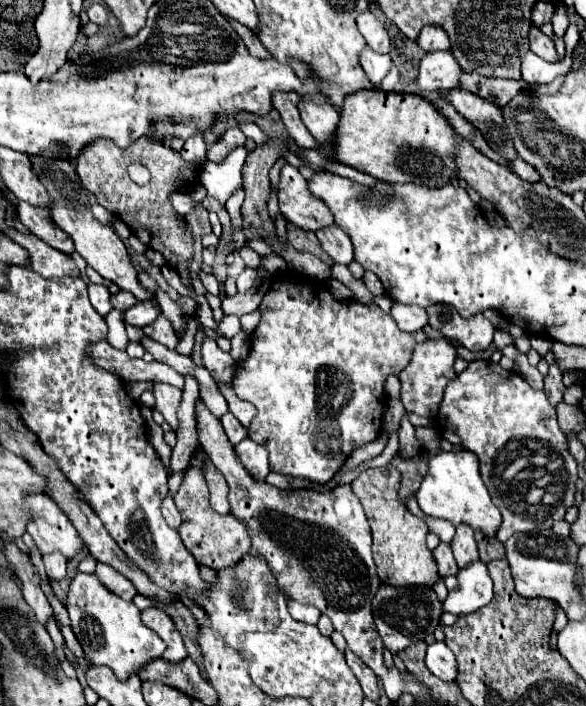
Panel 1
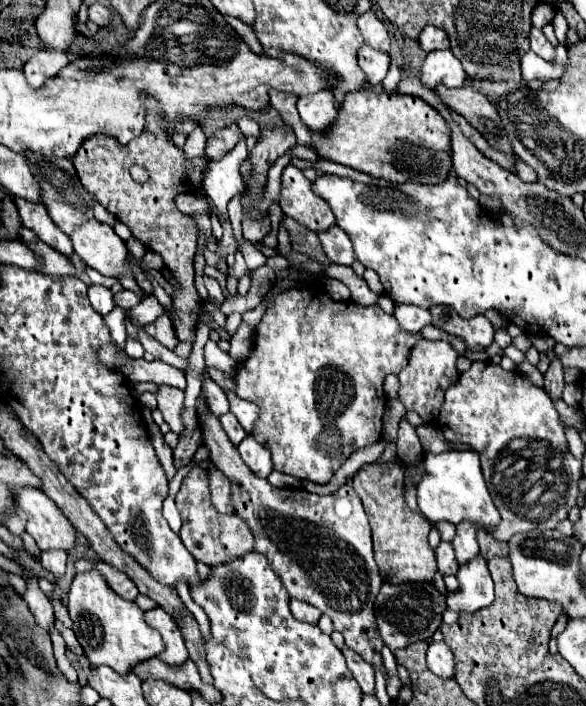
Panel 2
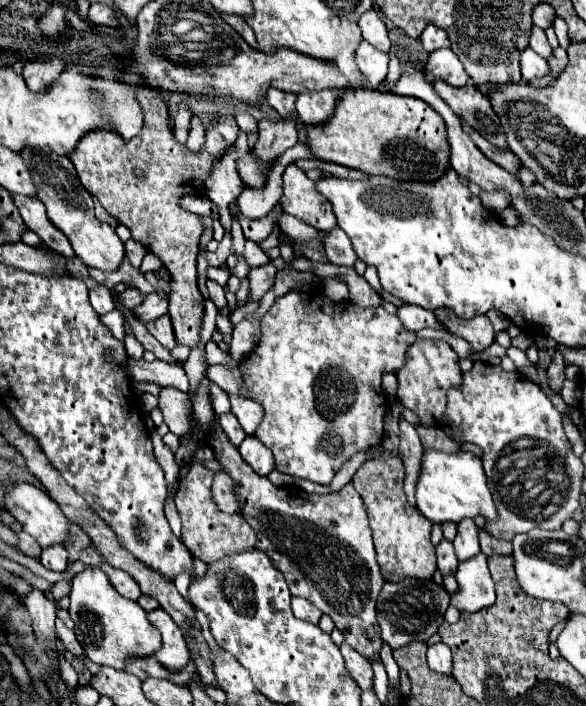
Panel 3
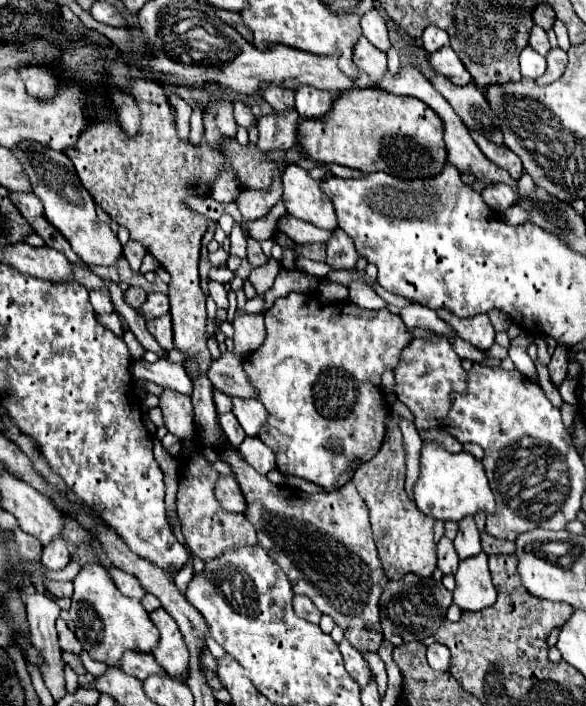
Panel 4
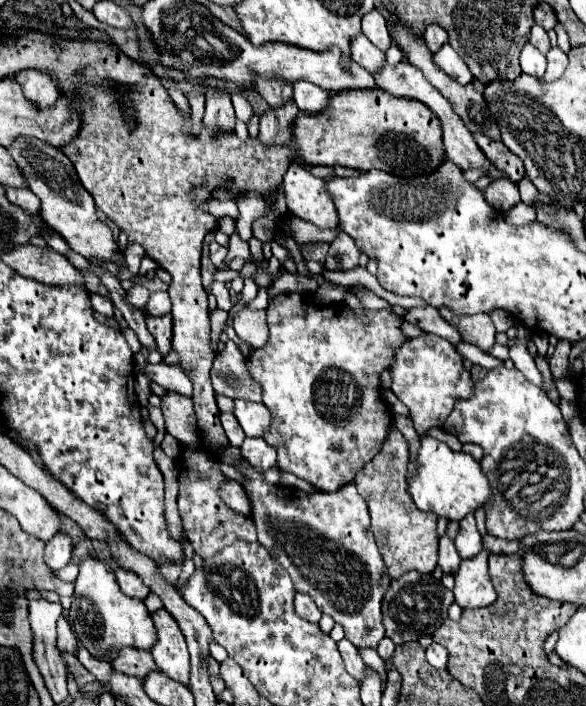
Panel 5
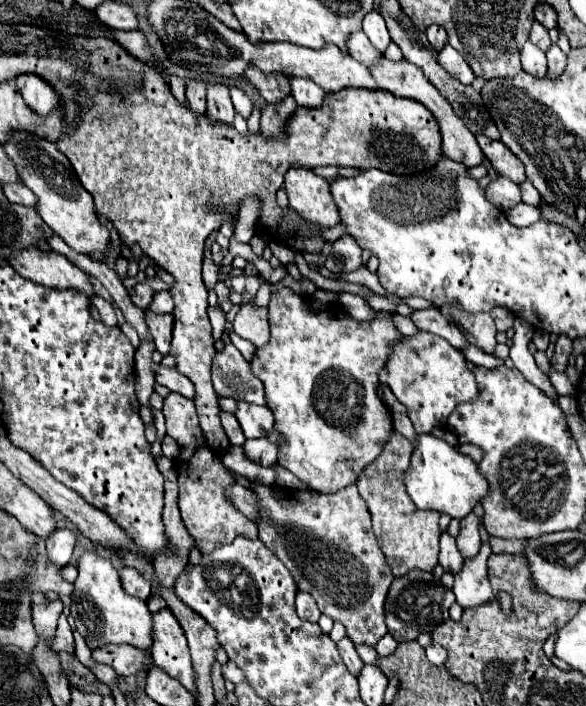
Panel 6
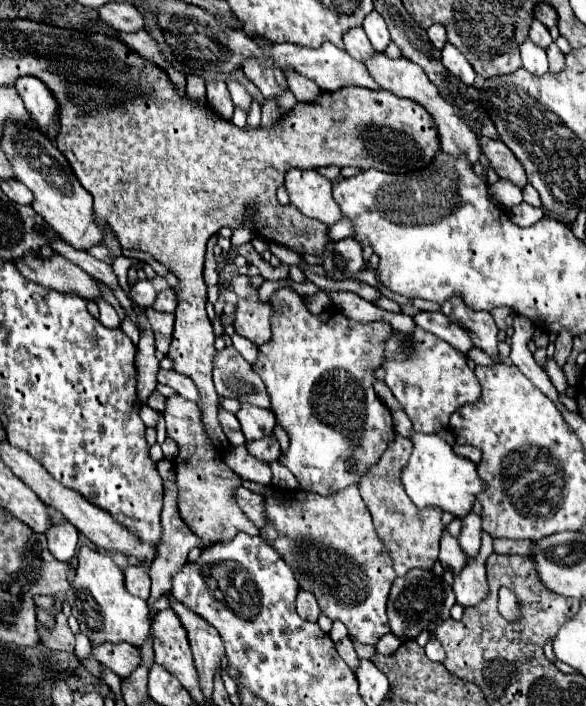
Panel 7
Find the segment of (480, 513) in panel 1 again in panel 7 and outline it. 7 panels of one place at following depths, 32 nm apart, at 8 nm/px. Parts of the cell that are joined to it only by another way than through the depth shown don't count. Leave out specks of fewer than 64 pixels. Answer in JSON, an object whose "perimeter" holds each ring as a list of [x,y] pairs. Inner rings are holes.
{"perimeter":[[[412,430],[408,438],[414,450],[408,464],[402,468],[402,476],[400,476],[406,488],[406,494],[420,508],[438,506],[446,512],[452,512],[456,518],[464,518],[472,510],[476,494],[484,490],[484,482],[478,478],[476,464],[472,464],[462,456],[456,456],[452,446],[446,444],[436,434],[420,434]]]}

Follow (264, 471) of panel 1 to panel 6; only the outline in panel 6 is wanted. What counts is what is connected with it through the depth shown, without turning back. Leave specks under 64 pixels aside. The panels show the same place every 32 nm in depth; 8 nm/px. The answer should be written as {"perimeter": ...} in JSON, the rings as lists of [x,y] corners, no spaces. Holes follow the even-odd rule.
{"perimeter":[[[268,438],[246,440],[244,450],[248,458],[252,458],[254,462],[260,462],[262,466],[272,466],[278,460],[278,444],[270,442]]]}

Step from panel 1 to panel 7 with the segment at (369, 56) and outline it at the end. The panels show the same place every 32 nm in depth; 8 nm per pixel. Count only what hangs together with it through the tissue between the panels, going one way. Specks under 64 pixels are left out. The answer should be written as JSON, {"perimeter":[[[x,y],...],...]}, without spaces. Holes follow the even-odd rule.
{"perimeter":[[[358,26],[358,28],[350,28],[346,34],[344,34],[344,48],[350,56],[354,56],[356,60],[364,60],[368,58],[370,54],[374,54],[372,46],[370,46],[370,40],[366,38],[364,30]]]}

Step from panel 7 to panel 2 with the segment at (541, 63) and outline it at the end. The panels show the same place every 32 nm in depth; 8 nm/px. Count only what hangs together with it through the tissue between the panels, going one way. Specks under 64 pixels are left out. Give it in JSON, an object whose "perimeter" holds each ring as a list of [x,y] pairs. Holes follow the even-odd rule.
{"perimeter":[[[528,50],[520,58],[520,64],[522,64],[522,78],[524,78],[524,82],[530,82],[534,78],[538,78],[538,80],[554,80],[554,78],[560,78],[566,71],[569,60],[566,64],[558,64],[556,67],[552,62],[546,62],[544,58],[540,58],[538,54],[534,54],[532,50]]]}

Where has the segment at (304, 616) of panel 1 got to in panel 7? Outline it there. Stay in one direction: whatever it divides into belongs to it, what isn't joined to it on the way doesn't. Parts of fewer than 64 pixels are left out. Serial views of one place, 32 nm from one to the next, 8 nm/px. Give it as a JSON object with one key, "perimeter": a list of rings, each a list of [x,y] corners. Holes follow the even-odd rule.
{"perimeter":[[[300,590],[298,592],[298,598],[296,598],[296,606],[298,606],[298,614],[304,620],[310,620],[310,622],[316,622],[318,620],[320,608],[318,608],[318,602],[316,602],[316,598],[314,598],[312,592]]]}

